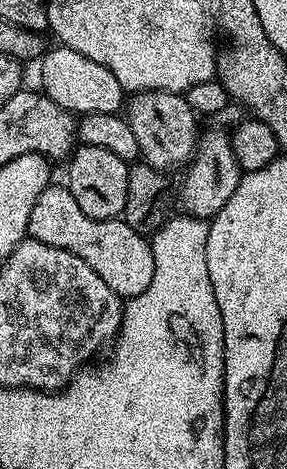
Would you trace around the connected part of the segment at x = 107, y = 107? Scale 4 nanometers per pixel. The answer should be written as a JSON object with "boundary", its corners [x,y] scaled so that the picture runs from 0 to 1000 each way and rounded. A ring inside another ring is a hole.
{"boundary":[[[209,94],[160,104],[139,126],[143,183],[139,190],[206,230],[237,235],[258,247],[303,243],[404,243],[439,224],[443,196],[401,171],[390,154],[373,154],[359,136],[331,136],[331,128],[303,128],[289,111],[261,111],[247,102]],[[422,226],[422,228],[418,228]]]}

